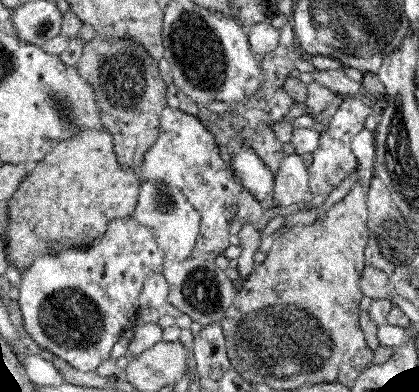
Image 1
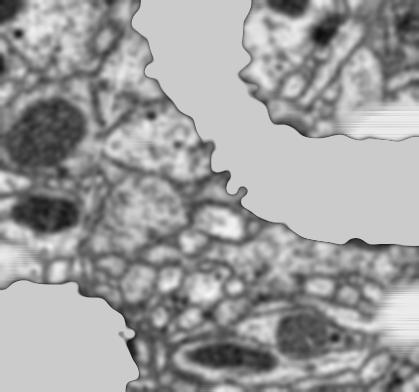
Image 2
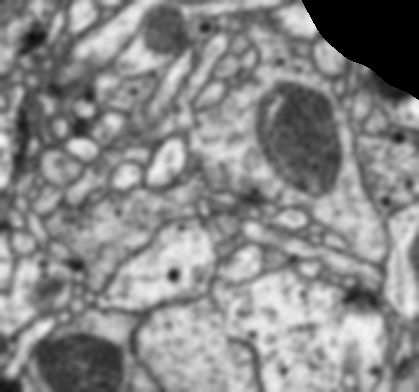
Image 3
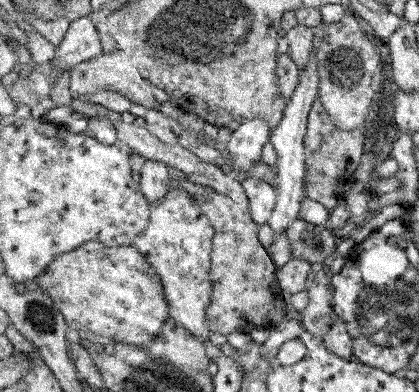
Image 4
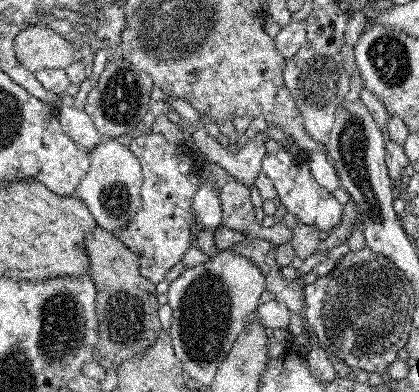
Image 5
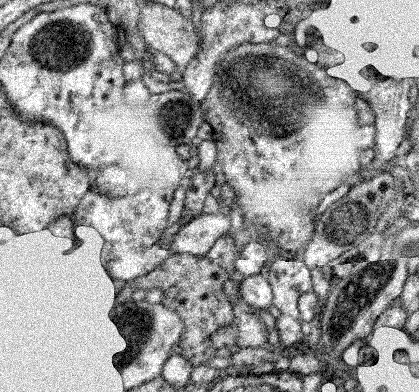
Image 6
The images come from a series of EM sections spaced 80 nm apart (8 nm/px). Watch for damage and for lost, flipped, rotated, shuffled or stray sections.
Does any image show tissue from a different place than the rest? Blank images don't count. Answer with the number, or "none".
none

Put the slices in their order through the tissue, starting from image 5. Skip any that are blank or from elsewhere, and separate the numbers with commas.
5, 1, 6, 2, 3, 4

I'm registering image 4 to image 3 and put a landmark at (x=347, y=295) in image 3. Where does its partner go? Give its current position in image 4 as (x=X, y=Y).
(x=64, y=130)

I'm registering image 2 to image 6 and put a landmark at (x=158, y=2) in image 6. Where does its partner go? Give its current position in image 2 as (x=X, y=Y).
(x=375, y=49)

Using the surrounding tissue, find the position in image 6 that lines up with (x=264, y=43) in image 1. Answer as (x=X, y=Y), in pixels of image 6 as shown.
(x=183, y=368)

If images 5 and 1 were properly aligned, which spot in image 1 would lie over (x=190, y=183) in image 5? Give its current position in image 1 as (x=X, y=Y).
(x=236, y=189)

